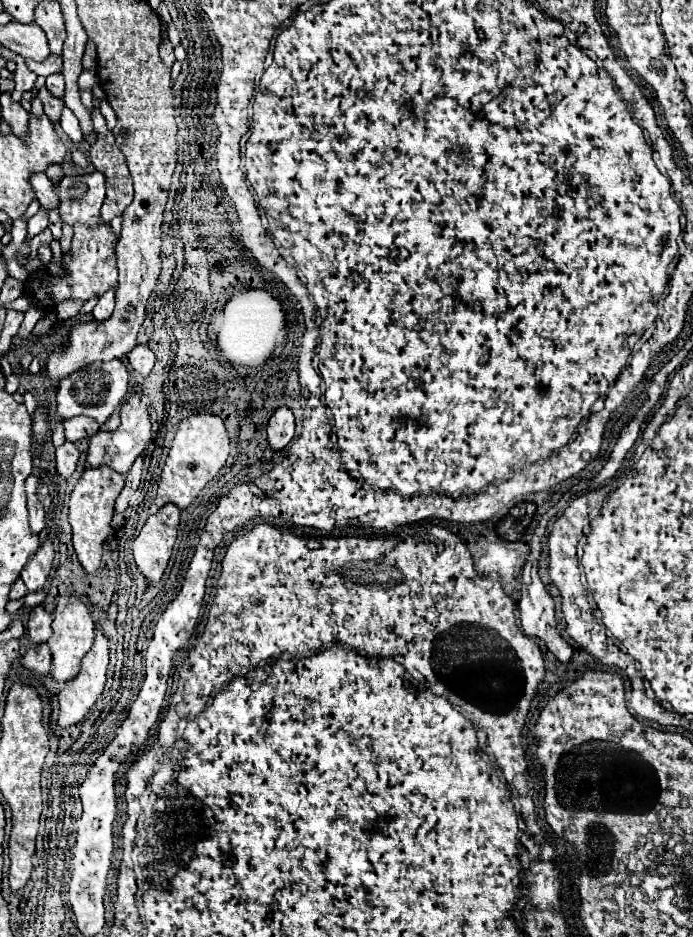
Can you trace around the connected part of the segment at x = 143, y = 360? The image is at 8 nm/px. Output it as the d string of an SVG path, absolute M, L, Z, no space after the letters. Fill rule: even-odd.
M136 346L130 354L128 354L128 362L132 366L132 370L136 370L142 376L148 376L152 372L154 366L154 352L148 346Z

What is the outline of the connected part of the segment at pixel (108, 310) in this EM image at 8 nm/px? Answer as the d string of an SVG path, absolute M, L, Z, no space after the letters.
M110 290L98 298L98 304L94 306L92 316L96 322L104 322L112 316L112 312L114 312L114 292Z

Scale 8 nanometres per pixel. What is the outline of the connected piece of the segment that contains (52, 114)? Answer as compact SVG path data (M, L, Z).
M40 88L40 100L44 102L44 112L46 112L46 116L50 118L52 124L56 124L56 122L60 120L60 110L64 108L64 102L58 100L58 98L52 98L46 88Z

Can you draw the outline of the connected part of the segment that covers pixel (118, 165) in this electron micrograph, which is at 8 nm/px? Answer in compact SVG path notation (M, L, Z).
M95 109L91 117L96 132L96 142L90 146L88 154L92 166L106 176L106 200L100 212L102 212L102 220L108 224L114 216L120 216L124 208L132 202L134 188L122 150L118 148L114 134L108 130L104 116Z

